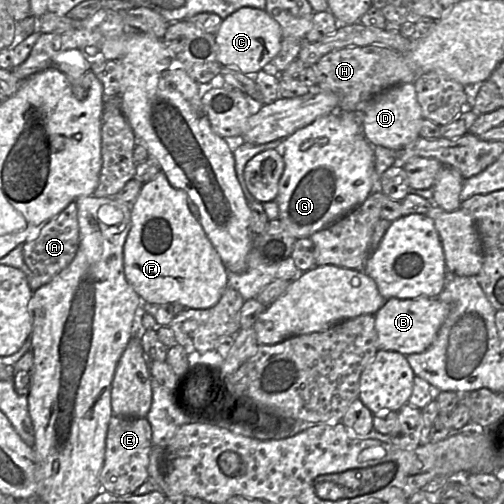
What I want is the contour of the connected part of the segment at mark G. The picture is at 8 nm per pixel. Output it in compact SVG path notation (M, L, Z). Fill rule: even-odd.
M334 112L316 119L281 142L285 168L276 202L279 219L295 238L310 237L352 211L374 190L374 146L365 138L355 113Z

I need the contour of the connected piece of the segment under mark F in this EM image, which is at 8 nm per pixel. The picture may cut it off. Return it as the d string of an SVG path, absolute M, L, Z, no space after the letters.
M160 171L151 181L143 184L138 197L133 204L131 204L131 229L124 245L124 271L128 282L145 303L180 303L191 309L208 309L219 302L224 291L228 287L227 269L221 256L206 235L202 225L190 211L188 206L189 199L189 196L183 190L173 187L165 173Z

